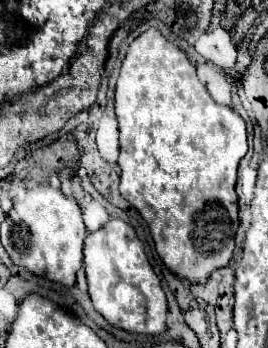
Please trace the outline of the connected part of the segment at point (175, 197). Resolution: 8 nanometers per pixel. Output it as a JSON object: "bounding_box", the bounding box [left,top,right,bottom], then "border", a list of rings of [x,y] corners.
{"bounding_box":[115,28,247,284],"border":[[[149,28],[147,32],[143,32],[139,38],[135,38],[125,54],[125,60],[121,64],[119,70],[119,78],[117,78],[117,86],[115,86],[115,112],[117,112],[117,120],[119,120],[119,144],[121,144],[121,152],[119,152],[119,166],[121,166],[121,194],[125,196],[125,200],[135,206],[139,210],[139,214],[143,216],[143,220],[149,224],[151,236],[155,240],[155,250],[161,256],[163,264],[177,276],[187,278],[191,282],[199,282],[203,284],[207,280],[207,276],[229,264],[231,256],[233,256],[233,240],[235,240],[235,232],[239,226],[239,218],[237,218],[237,194],[235,194],[235,182],[237,182],[237,166],[239,160],[247,154],[247,132],[245,132],[245,120],[231,110],[229,106],[219,106],[211,94],[207,92],[205,84],[199,82],[195,66],[189,62],[187,54],[183,50],[179,50],[173,42],[169,42],[159,28]]]}

